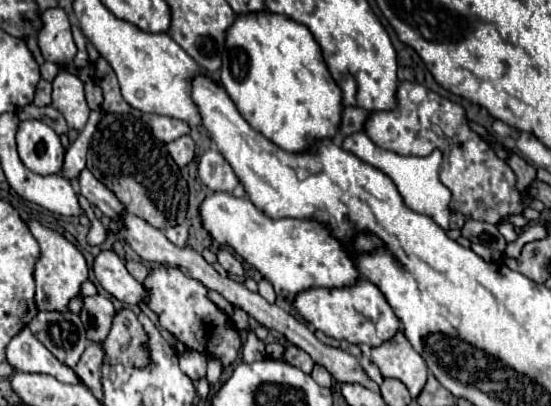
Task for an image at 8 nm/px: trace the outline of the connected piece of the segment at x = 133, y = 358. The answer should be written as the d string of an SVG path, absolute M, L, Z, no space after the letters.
M123 308L115 314L113 328L103 342L105 348L105 362L119 362L133 368L143 368L149 362L147 352L143 350L147 336L143 332L143 326L139 324L137 316Z

